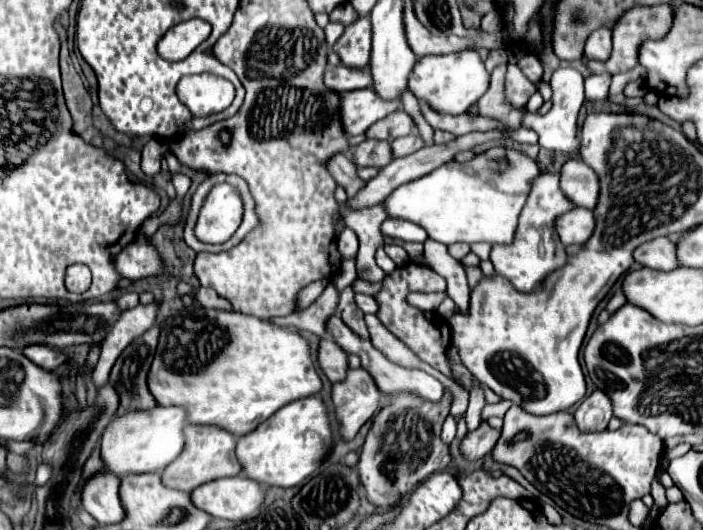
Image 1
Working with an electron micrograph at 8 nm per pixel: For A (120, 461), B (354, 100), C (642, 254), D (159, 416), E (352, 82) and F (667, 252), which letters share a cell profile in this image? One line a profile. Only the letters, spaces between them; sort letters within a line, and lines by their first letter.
A D
B
C F
E

